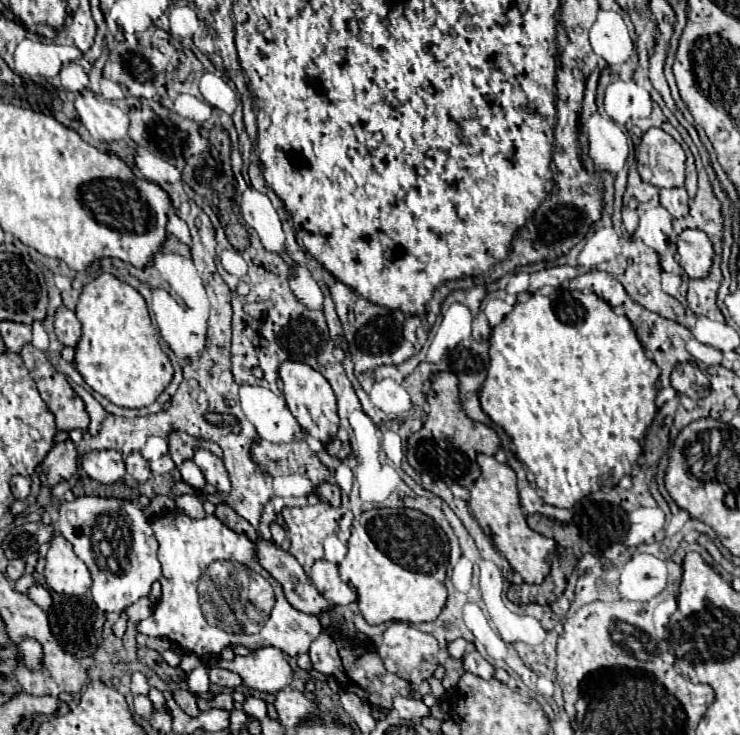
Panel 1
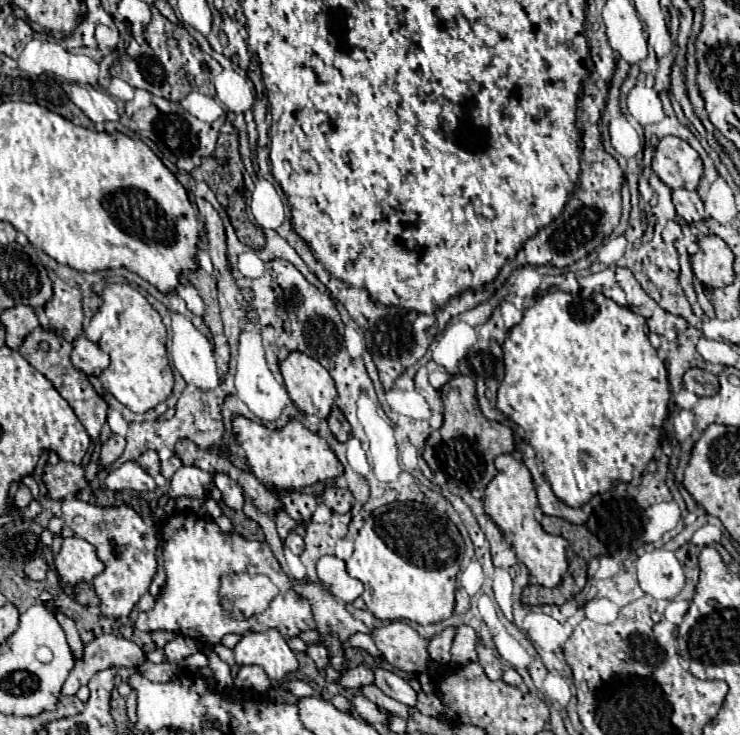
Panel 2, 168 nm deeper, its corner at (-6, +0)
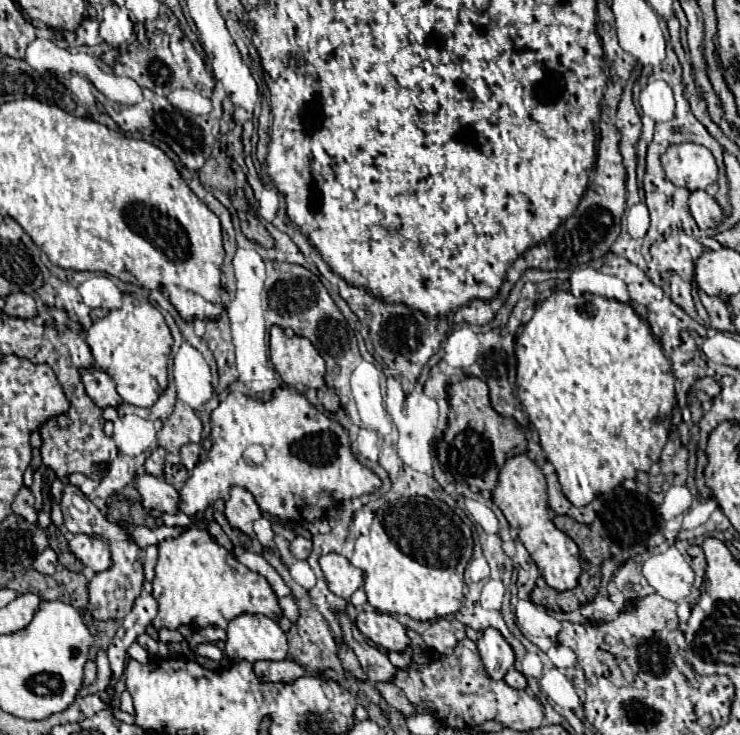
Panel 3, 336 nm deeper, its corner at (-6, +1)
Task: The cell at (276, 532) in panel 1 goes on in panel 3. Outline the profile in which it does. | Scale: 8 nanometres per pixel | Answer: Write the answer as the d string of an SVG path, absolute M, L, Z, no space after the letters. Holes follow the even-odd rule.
M296 536L292 542L290 542L290 552L296 560L306 560L310 556L310 550L312 550L312 542L302 538L302 536Z

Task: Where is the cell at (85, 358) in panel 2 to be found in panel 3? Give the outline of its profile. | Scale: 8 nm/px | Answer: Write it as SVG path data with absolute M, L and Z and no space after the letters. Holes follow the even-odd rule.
M90 368L90 370L82 370L82 382L86 386L86 392L88 396L100 406L100 408L106 408L106 406L114 406L118 408L122 404L122 398L120 394L116 392L116 384L114 380L100 372L98 368Z

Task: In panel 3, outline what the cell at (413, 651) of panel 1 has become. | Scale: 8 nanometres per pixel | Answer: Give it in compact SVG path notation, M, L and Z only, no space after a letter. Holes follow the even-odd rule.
M364 608L356 616L356 626L368 640L372 640L376 646L384 650L404 652L406 646L410 644L410 638L406 636L406 628L390 614Z

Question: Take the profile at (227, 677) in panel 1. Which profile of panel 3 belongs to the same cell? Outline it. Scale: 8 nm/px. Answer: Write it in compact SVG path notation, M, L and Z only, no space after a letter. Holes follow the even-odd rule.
M286 658L286 660L278 660L278 662L272 662L272 660L258 660L254 664L254 670L256 674L266 680L266 682L292 682L300 676L306 676L306 674L318 674L316 672L310 672L310 670L304 670L302 666L298 666L294 660Z

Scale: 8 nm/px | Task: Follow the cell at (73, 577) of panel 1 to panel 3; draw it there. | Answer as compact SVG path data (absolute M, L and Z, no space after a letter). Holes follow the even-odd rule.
M76 534L68 544L70 544L70 550L82 560L82 564L90 566L94 572L102 572L112 566L110 546L108 542L104 542L104 538Z

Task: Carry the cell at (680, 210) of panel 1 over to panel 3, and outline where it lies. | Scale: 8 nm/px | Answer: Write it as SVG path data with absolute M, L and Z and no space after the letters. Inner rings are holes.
M702 190L690 192L688 206L690 206L690 214L694 216L696 224L702 230L712 230L712 228L720 226L722 220L724 220L724 212L718 206L718 202L712 196L708 196L706 192L702 192Z

